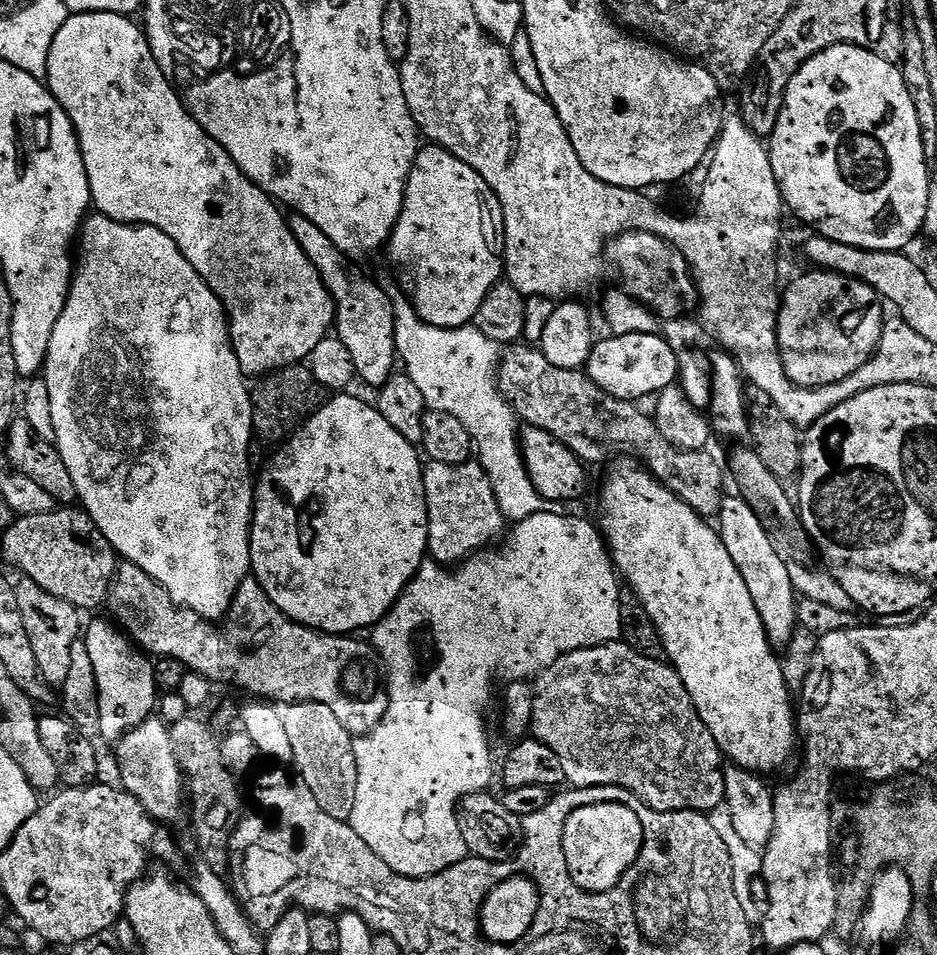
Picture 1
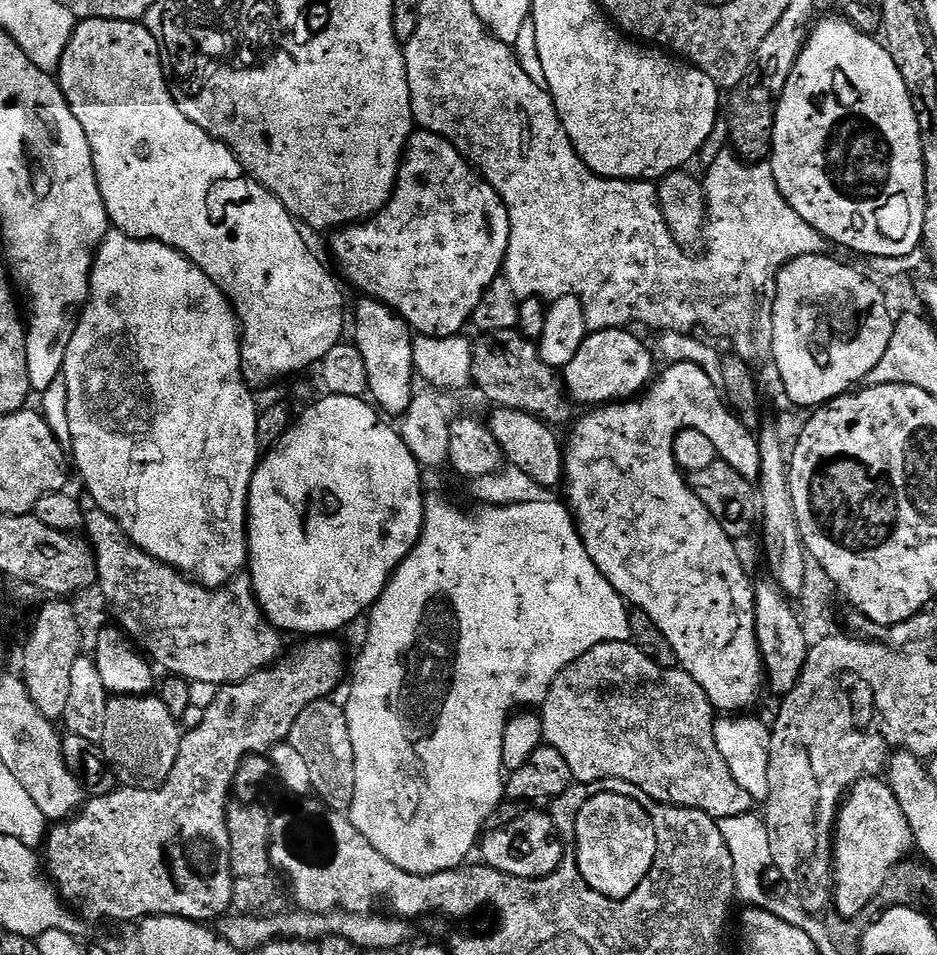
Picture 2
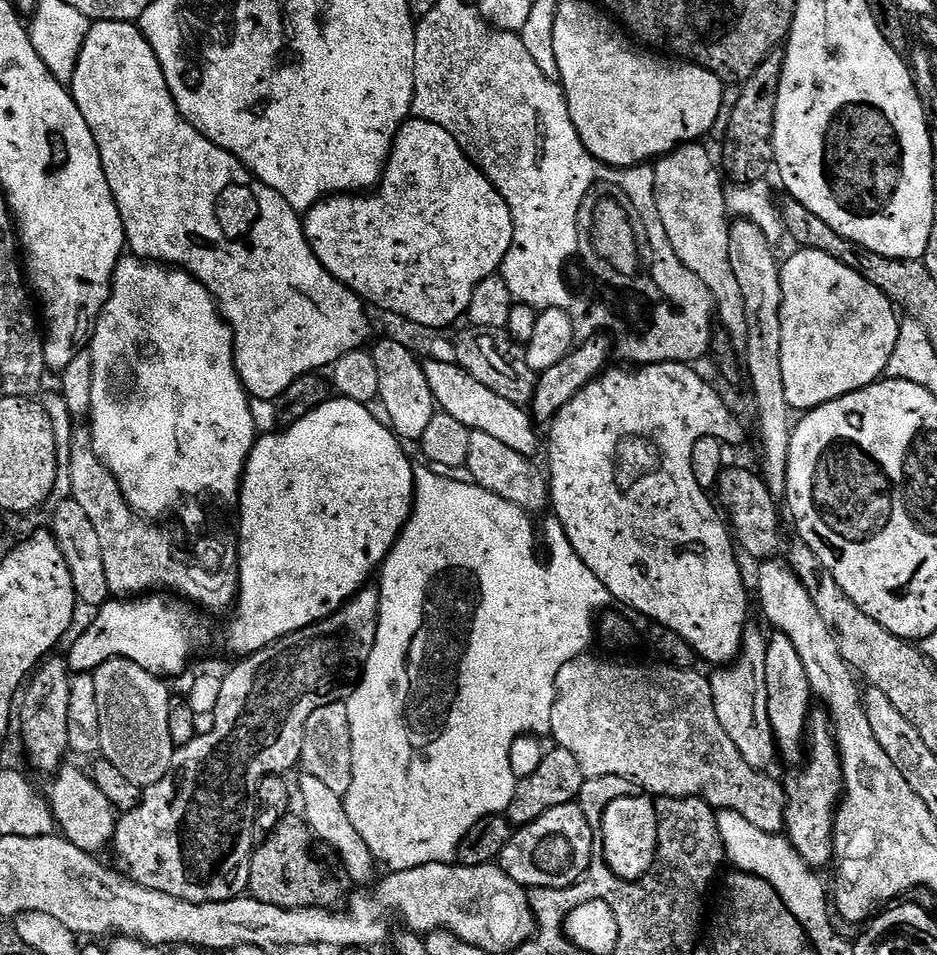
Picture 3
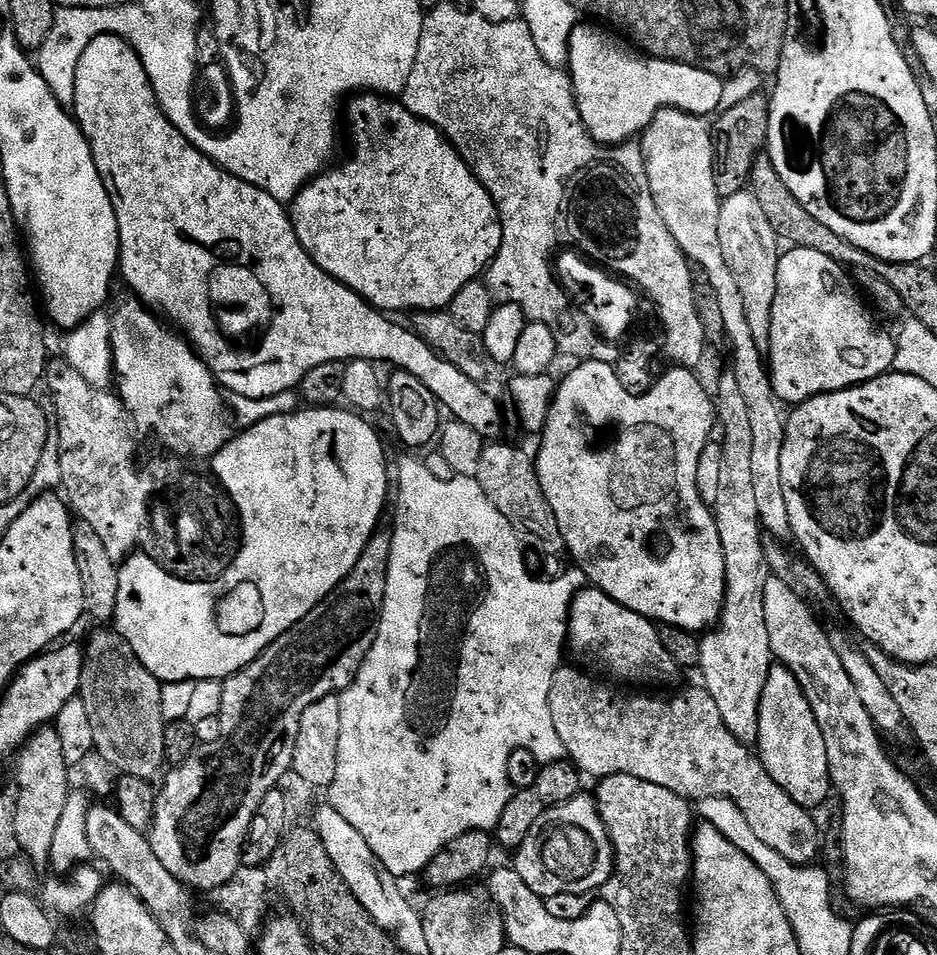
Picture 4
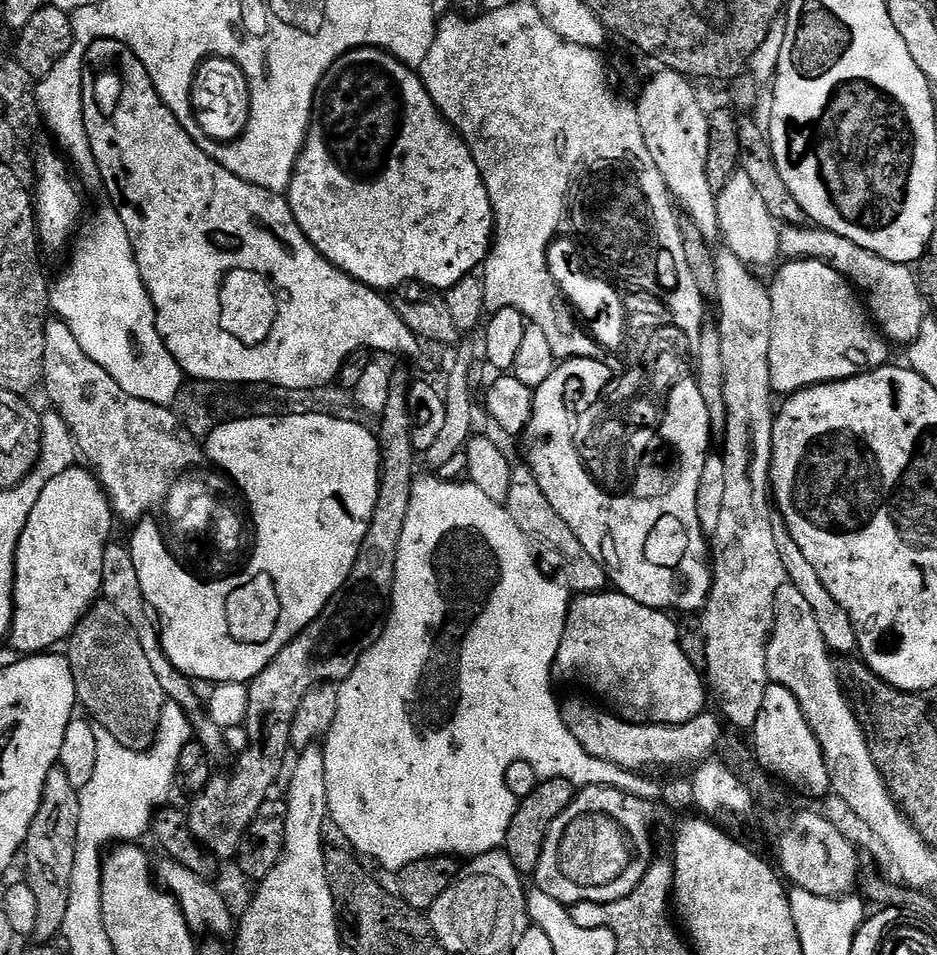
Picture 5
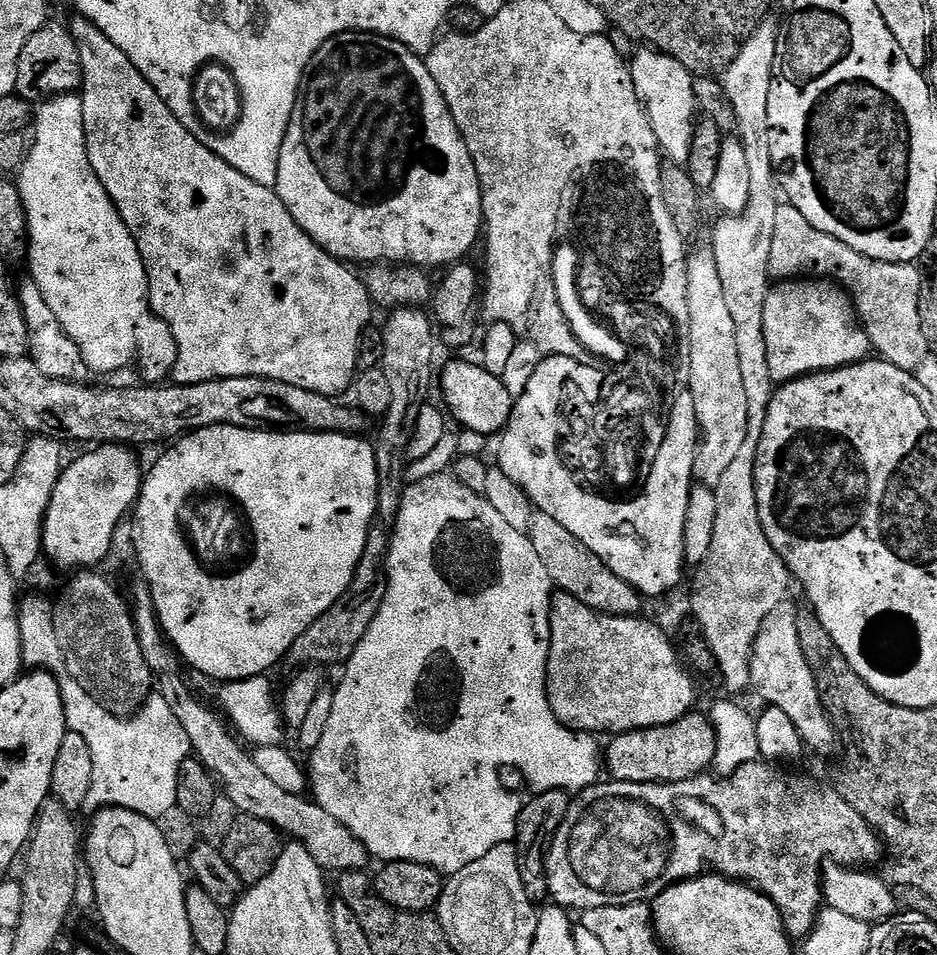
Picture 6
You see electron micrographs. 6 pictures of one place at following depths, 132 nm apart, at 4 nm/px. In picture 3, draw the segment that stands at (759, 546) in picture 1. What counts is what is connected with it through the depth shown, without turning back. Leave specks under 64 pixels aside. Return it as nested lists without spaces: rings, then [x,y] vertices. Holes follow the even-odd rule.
[[[773,631],[768,636],[768,649],[766,650],[766,706],[768,707],[768,717],[772,733],[776,735],[776,746],[779,755],[784,756],[784,760],[792,766],[799,765],[802,760],[802,749],[805,747],[806,729],[808,726],[808,717],[810,707],[808,703],[813,703],[814,697],[812,687],[806,678],[806,670],[802,666],[802,658],[798,658],[798,652],[794,650],[794,644],[790,638],[786,638],[781,632]]]

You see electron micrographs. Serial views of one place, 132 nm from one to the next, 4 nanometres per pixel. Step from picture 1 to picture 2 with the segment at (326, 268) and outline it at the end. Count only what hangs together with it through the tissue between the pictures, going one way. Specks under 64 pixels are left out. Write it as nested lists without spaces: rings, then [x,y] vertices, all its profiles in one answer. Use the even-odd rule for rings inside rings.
[[[364,298],[361,301],[356,308],[354,343],[366,362],[367,395],[371,397],[375,407],[381,413],[389,417],[403,417],[414,395],[412,376],[414,380],[417,375],[412,349],[414,333],[404,319],[384,305],[382,301],[371,298]]]

